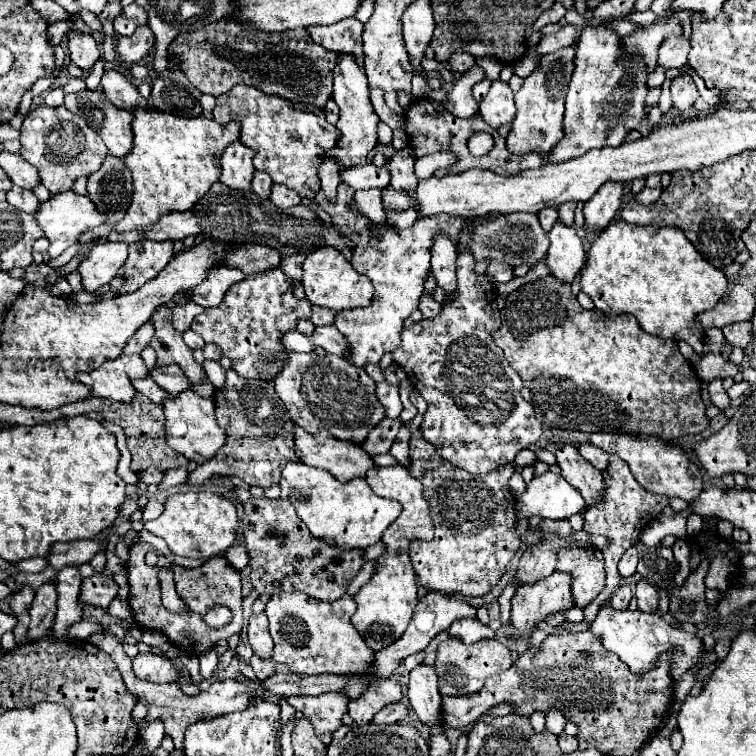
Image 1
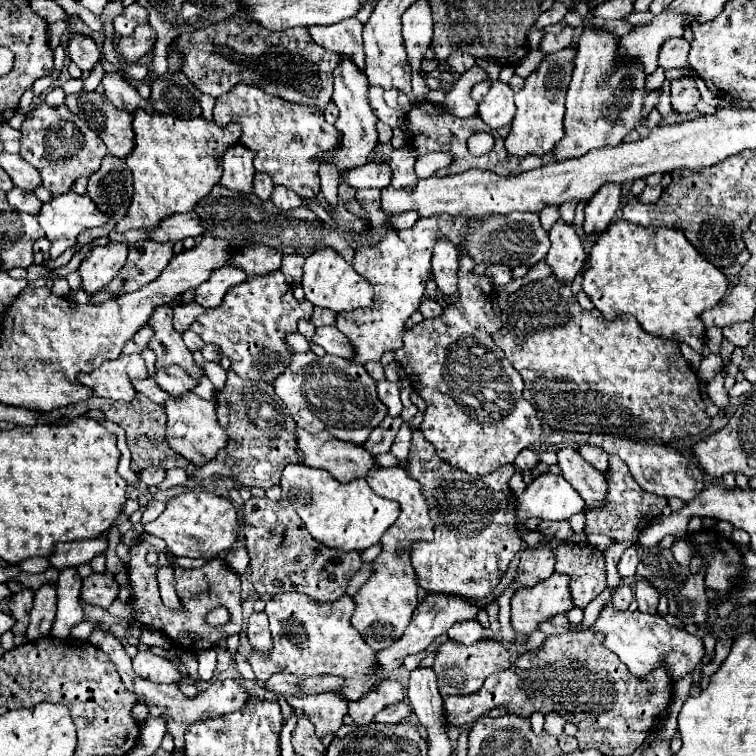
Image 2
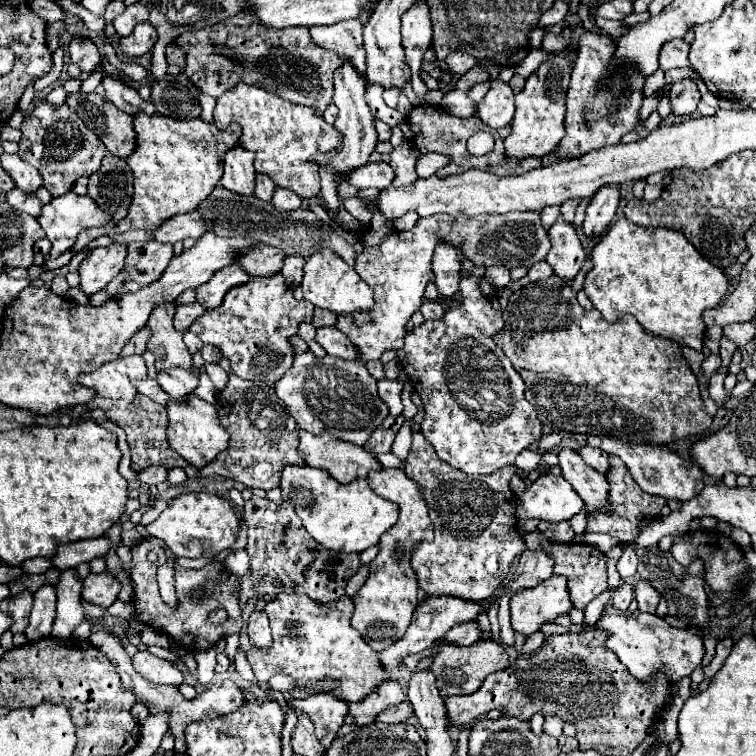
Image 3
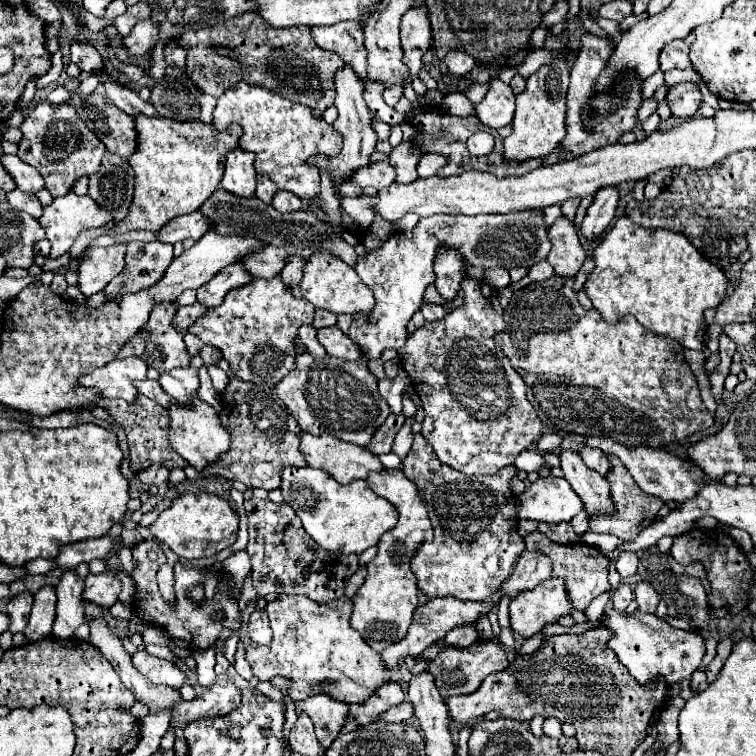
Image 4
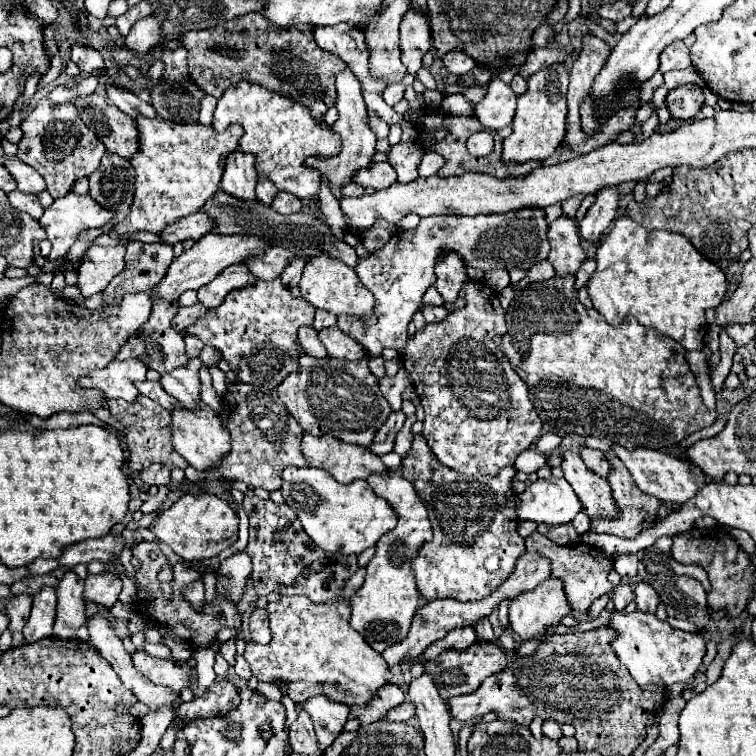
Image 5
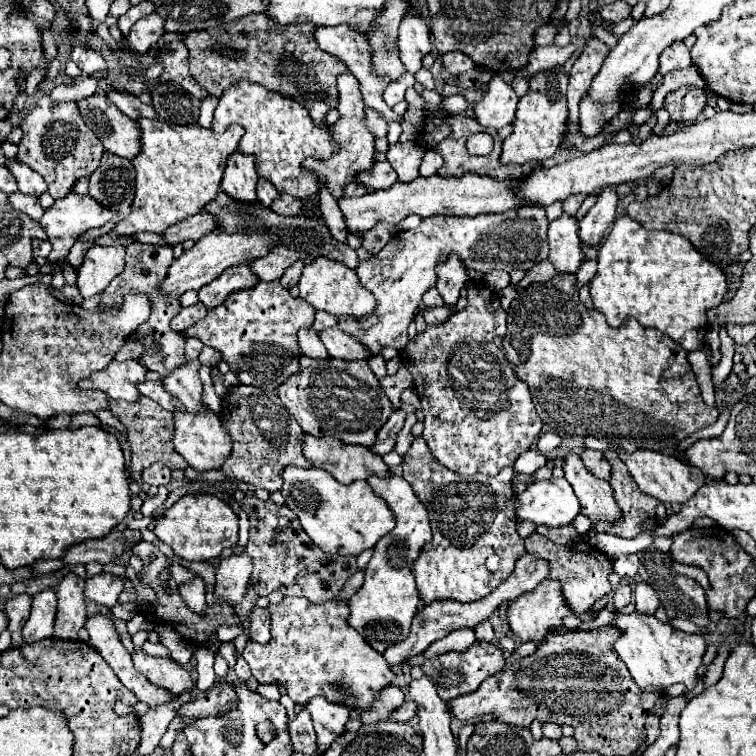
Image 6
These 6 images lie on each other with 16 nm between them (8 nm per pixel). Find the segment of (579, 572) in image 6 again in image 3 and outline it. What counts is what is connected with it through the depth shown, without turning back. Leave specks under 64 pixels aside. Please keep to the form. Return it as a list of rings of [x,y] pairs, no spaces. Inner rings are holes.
[[[530,532],[524,536],[526,548],[534,550],[534,548],[542,548],[544,552],[548,552],[554,560],[554,574],[564,576],[568,580],[568,594],[572,600],[572,606],[578,610],[584,610],[598,594],[602,594],[604,590],[608,590],[608,580],[606,580],[606,556],[592,546],[582,546],[582,544],[552,544],[542,532]]]

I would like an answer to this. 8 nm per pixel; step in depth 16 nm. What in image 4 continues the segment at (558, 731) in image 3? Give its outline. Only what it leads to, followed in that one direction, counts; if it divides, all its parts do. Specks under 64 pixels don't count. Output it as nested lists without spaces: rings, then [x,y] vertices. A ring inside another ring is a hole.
[[[546,718],[546,720],[544,720],[542,730],[544,730],[544,734],[546,734],[546,736],[560,738],[560,736],[562,736],[562,722],[558,722],[556,718]]]

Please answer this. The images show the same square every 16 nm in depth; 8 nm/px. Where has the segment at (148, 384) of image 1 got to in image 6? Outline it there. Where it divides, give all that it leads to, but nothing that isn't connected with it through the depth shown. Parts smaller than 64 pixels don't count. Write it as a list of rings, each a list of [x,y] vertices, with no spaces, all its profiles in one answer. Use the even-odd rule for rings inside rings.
[[[160,380],[156,382],[144,382],[144,384],[138,384],[138,392],[142,396],[148,396],[152,398],[154,402],[158,402],[162,408],[170,410],[170,412],[184,412],[184,406],[180,404],[180,400],[176,400],[176,396],[172,396],[164,384]]]

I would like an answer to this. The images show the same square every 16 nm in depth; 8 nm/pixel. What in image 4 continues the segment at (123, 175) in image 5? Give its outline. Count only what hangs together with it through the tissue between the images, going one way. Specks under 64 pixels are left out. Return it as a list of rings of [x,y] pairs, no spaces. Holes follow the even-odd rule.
[[[106,152],[100,168],[90,176],[88,194],[98,206],[124,218],[134,196],[134,172],[128,160]]]

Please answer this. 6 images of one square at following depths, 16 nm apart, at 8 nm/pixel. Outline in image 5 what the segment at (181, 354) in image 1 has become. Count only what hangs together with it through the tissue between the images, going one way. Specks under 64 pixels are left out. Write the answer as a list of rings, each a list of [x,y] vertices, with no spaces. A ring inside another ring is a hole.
[[[152,294],[152,312],[150,312],[150,320],[140,326],[140,330],[136,332],[136,336],[140,336],[144,340],[144,356],[142,356],[142,362],[146,364],[146,368],[152,368],[156,372],[160,372],[162,376],[172,372],[176,366],[186,366],[188,364],[188,358],[186,358],[186,352],[184,352],[184,336],[176,330],[172,330],[170,322],[172,318],[176,316],[180,304],[178,300],[164,300],[164,298],[158,298],[156,294]]]

